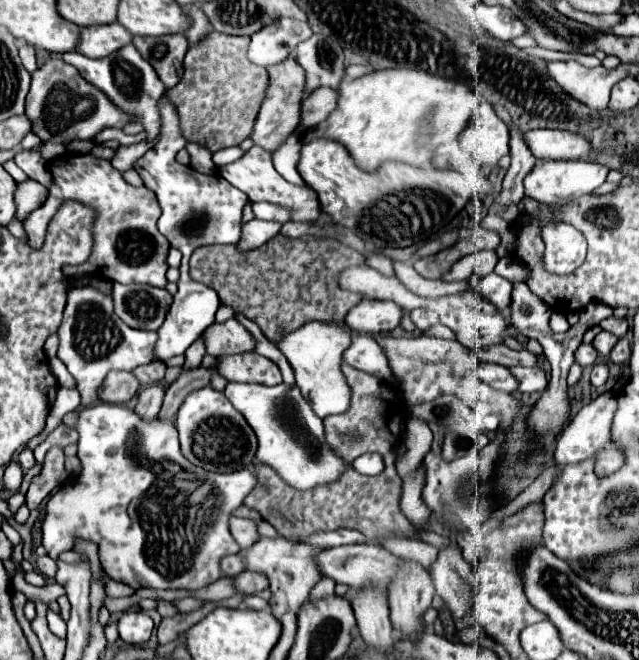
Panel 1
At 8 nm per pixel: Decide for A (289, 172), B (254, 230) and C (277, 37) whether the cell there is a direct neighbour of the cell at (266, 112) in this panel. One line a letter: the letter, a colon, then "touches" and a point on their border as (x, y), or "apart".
A: touches (283, 140)
B: apart
C: touches (280, 61)

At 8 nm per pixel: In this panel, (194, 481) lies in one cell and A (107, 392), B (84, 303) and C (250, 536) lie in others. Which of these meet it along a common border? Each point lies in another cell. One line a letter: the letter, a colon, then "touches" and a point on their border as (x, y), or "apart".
A: touches (112, 403)
B: touches (91, 404)
C: touches (231, 533)

